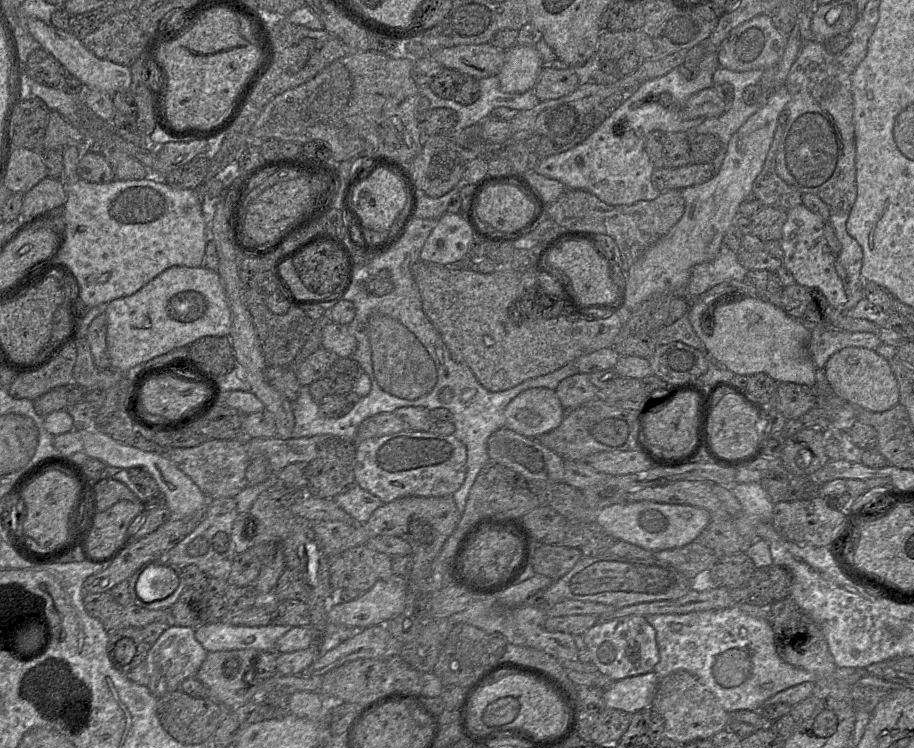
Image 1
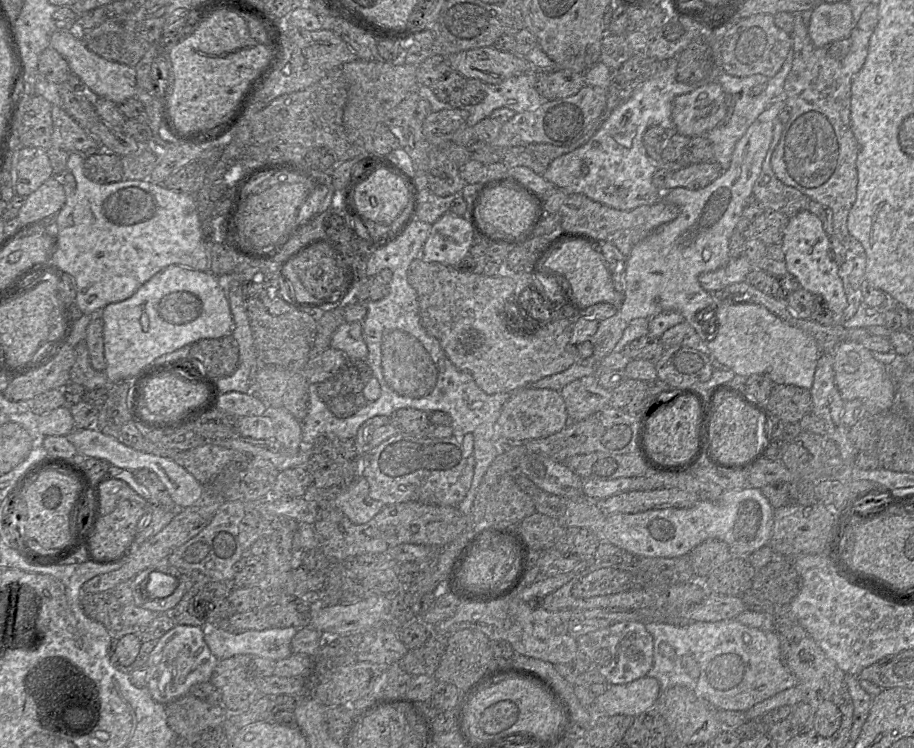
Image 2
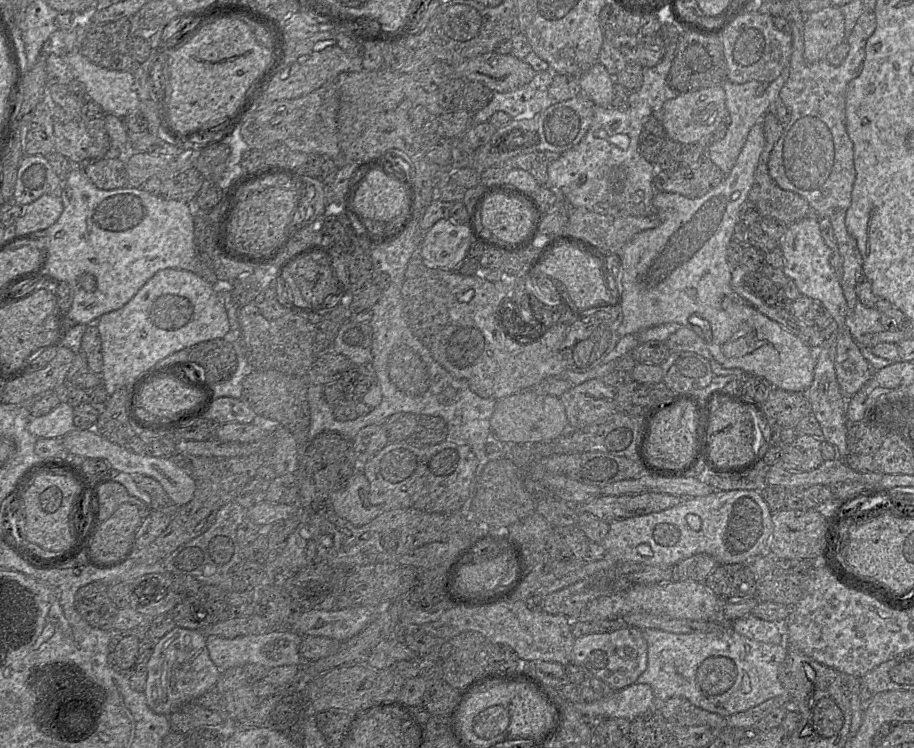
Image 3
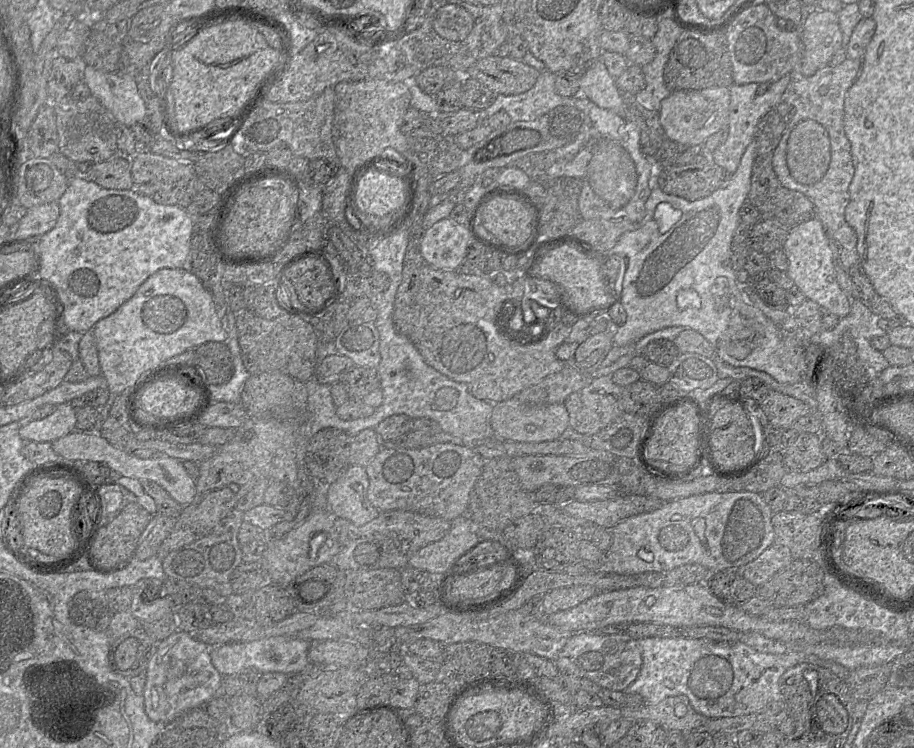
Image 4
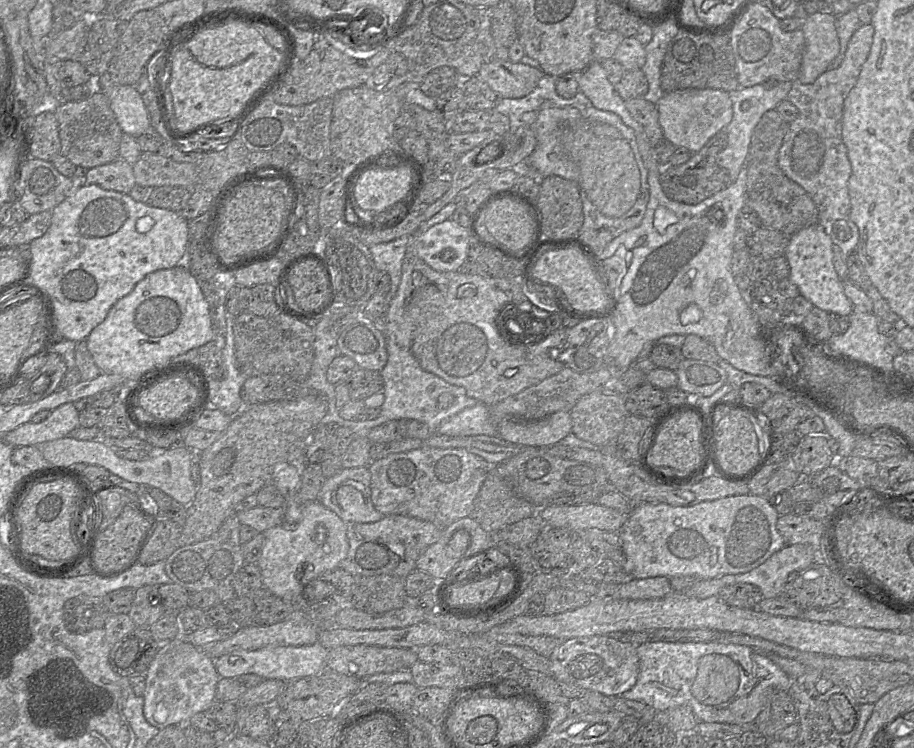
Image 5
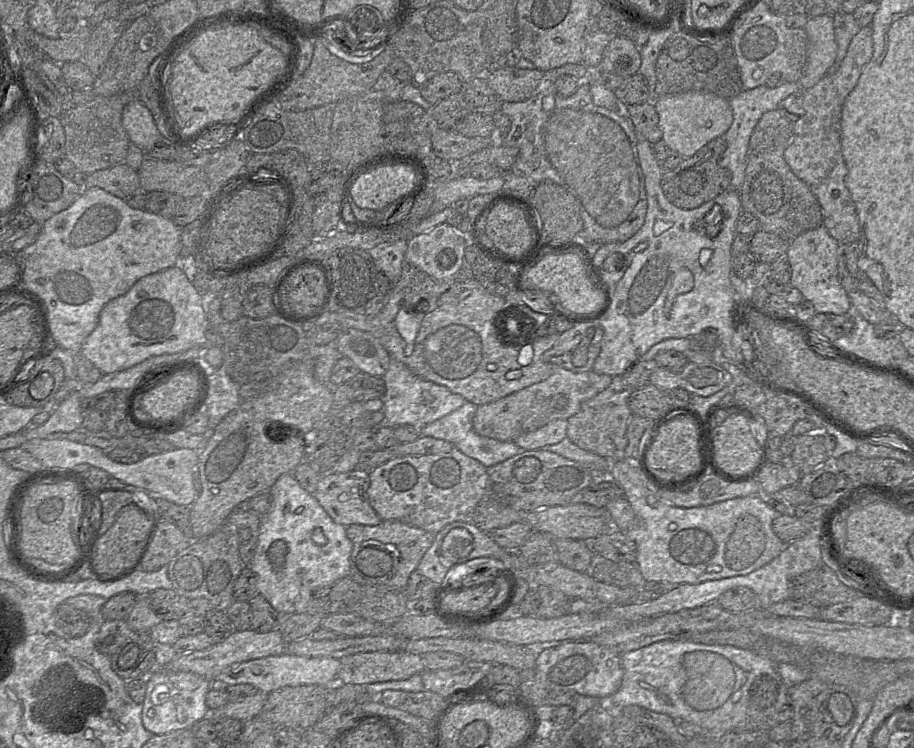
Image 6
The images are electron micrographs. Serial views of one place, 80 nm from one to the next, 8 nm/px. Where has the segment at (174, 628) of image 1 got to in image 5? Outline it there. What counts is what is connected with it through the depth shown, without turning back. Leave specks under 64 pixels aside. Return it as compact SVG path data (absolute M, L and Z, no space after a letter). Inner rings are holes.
M185 636L162 643L146 672L145 719L160 730L169 726L185 726L193 715L208 711L216 702L219 680L214 660L187 641Z

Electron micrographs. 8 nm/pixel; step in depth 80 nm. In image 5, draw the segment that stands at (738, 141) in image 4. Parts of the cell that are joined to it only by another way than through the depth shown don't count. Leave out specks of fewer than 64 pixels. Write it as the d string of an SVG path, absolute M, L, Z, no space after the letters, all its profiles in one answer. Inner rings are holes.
M783 81L773 88L765 88L763 85L757 84L750 87L740 87L729 93L732 101L733 116L725 128L727 143L724 149L718 153L717 163L728 170L731 181L736 180L740 170L746 165L752 134L761 117L765 112L776 109L783 100L787 100L791 87L792 81Z

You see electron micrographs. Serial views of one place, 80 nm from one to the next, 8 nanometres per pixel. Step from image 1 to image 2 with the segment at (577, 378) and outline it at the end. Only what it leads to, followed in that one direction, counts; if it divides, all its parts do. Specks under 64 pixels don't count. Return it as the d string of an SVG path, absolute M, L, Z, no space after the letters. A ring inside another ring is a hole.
M597 375L576 379L560 390L570 422L581 421L610 406L611 390L599 385Z

